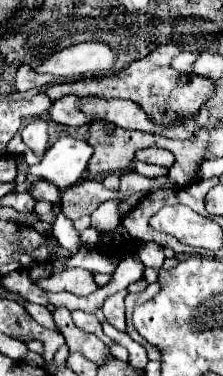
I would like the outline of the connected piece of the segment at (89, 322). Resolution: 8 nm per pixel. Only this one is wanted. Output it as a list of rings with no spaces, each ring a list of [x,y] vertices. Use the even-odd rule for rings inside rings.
[[[73,310],[73,322],[75,322],[81,330],[95,334],[95,336],[97,336],[101,342],[105,342],[107,346],[109,346],[109,344],[117,344],[115,340],[111,340],[109,336],[105,336],[105,332],[103,332],[103,328],[101,328],[101,322],[95,318],[95,314],[89,314],[89,312],[83,312],[83,310]]]

